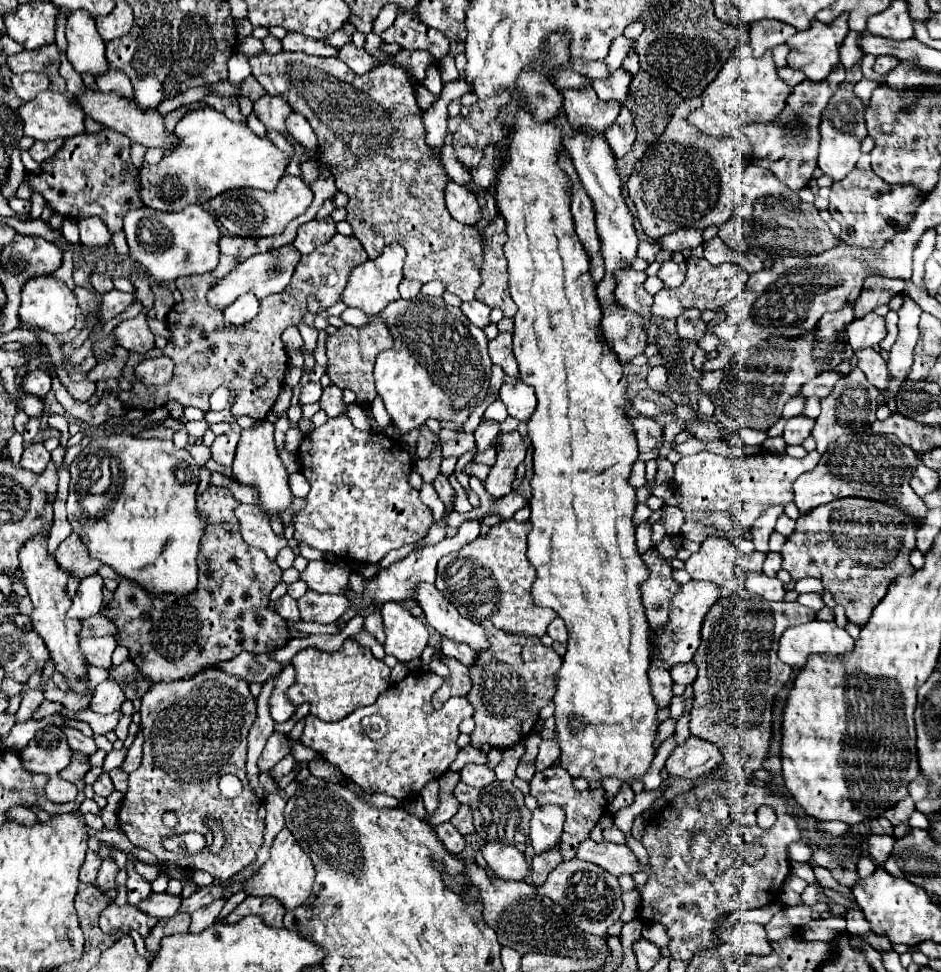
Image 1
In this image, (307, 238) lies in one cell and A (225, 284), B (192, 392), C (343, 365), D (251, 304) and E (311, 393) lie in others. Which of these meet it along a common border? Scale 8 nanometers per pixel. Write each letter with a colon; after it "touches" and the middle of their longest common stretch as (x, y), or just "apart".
A: touches (297, 250)
B: touches (319, 246)
C: apart
D: apart
E: apart

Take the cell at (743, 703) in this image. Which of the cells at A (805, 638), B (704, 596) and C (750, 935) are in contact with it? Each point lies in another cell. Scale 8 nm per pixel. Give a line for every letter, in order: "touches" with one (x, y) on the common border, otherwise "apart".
A: touches (779, 642)
B: touches (700, 630)
C: apart

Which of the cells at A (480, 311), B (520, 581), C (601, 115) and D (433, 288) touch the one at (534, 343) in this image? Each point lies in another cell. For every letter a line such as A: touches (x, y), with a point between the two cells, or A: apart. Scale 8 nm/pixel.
A: apart
B: touches (535, 574)
C: touches (567, 118)
D: apart

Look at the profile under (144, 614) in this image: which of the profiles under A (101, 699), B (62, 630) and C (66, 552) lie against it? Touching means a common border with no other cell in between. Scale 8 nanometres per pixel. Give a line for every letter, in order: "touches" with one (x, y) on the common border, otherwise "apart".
A: apart
B: apart
C: apart

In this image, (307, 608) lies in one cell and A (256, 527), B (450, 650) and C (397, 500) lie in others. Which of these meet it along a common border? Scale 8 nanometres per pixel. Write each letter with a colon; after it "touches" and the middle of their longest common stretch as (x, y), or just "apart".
A: apart
B: apart
C: apart

